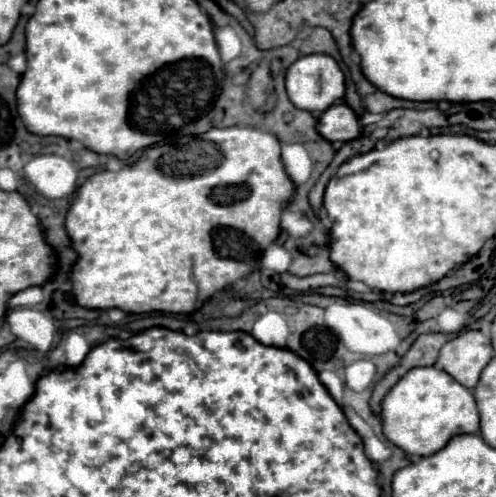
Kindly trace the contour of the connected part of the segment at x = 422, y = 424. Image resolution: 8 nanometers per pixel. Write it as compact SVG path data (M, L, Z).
M436 367L410 369L382 399L382 433L408 455L426 457L440 451L450 437L478 433L480 417L472 391Z

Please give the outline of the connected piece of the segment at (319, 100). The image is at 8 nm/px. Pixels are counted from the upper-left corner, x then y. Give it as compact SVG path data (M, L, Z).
M304 55L286 69L286 93L294 107L322 113L344 97L344 75L330 55Z

